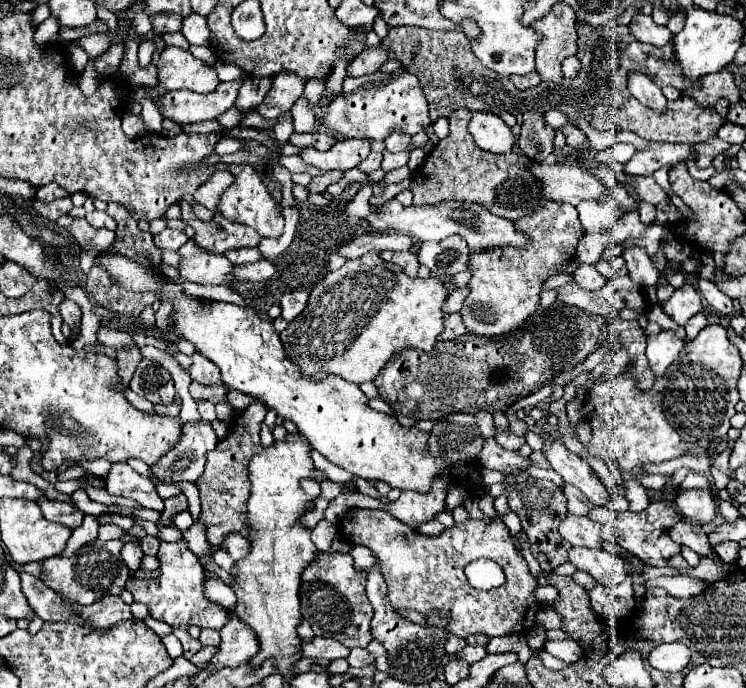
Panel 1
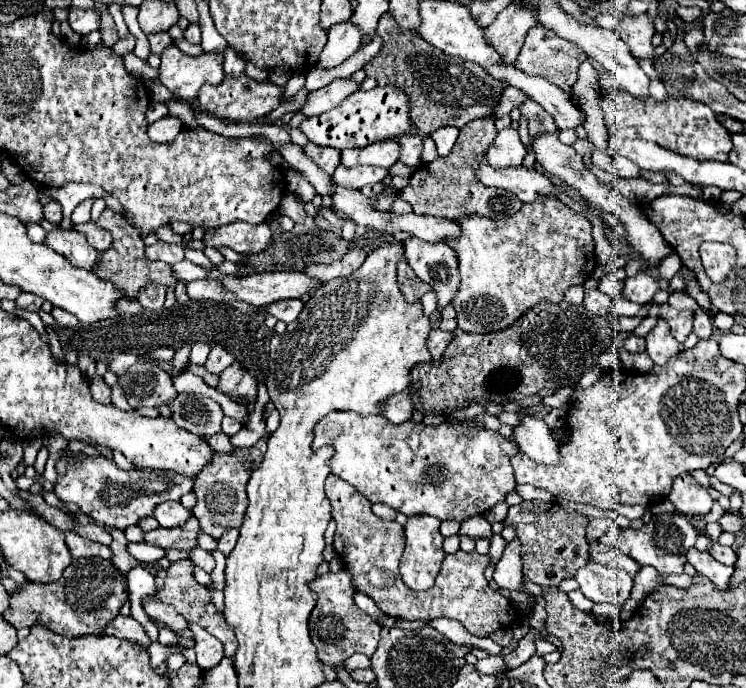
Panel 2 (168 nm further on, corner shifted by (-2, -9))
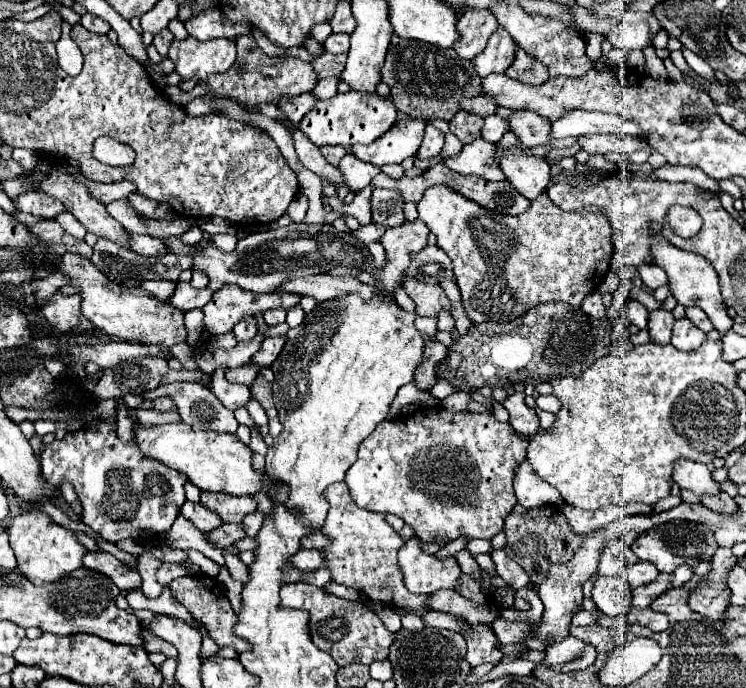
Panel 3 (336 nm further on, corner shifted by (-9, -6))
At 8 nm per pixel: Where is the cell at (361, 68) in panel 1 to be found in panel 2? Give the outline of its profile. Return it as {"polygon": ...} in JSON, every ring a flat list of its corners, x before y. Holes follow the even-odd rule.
{"polygon":[[338,78,338,80,330,82,328,86,310,92,308,100,306,100,306,104,304,104,304,108,300,112,304,112,306,116,322,114,326,110,332,110,332,108,340,106,340,102,346,100,356,90,360,90,358,82,352,82,350,78]]}

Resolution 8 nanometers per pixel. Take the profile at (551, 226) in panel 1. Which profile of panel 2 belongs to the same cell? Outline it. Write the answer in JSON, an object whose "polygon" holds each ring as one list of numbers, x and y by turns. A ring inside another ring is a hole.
{"polygon":[[542,198,536,204,534,202,524,204,522,210,510,216,508,220,464,216,460,218,460,226,462,226,460,238,454,238,448,244,456,250,460,262,462,282,452,304,456,310,458,328,464,332,488,334,488,332,506,330,534,304,542,300,560,302,566,288,588,280,590,272,596,266,590,220,586,220,582,214,574,212,556,198]]}

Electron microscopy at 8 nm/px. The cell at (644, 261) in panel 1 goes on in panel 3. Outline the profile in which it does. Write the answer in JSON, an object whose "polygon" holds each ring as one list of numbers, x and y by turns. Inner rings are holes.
{"polygon":[[627,299,621,315,627,317,629,323,633,323,635,327,647,329,647,315,649,315,649,311,647,311,641,303,637,303,637,301,633,301,633,299]]}

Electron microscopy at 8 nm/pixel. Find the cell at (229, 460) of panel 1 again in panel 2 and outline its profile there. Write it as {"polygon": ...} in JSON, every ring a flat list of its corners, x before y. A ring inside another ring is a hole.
{"polygon":[[260,438,252,448,234,448,230,454,214,454,194,482,194,494,198,498,192,514,200,520,200,528,218,540,226,530,240,528,246,514,246,482,252,470,260,464,266,452,266,438],[250,462,250,468,246,466]]}

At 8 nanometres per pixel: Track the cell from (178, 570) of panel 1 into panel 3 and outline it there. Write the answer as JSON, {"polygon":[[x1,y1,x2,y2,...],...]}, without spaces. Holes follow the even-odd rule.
{"polygon":[[199,575,199,577,181,577,181,579,175,579,175,581,169,583,171,593,175,595,175,599,177,599,181,605,185,605,187,611,189,611,197,621,201,621,201,623,207,627,211,639,213,639,219,647,233,647,235,651,243,653,243,651,251,649,251,643,247,643,245,639,239,639,239,637,235,635,233,627,235,627,235,623,237,623,237,617,235,617,235,613,233,613,233,609,231,609,231,605,229,605,229,599,225,601,223,591,217,593,219,585,221,585,221,583,219,583,217,579,205,577,205,575]]}

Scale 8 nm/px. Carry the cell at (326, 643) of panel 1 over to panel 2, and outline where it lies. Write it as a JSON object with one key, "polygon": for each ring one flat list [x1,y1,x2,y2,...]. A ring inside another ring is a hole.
{"polygon":[[354,654,344,662,346,670,356,670,356,668,370,668,370,658,364,654]]}

